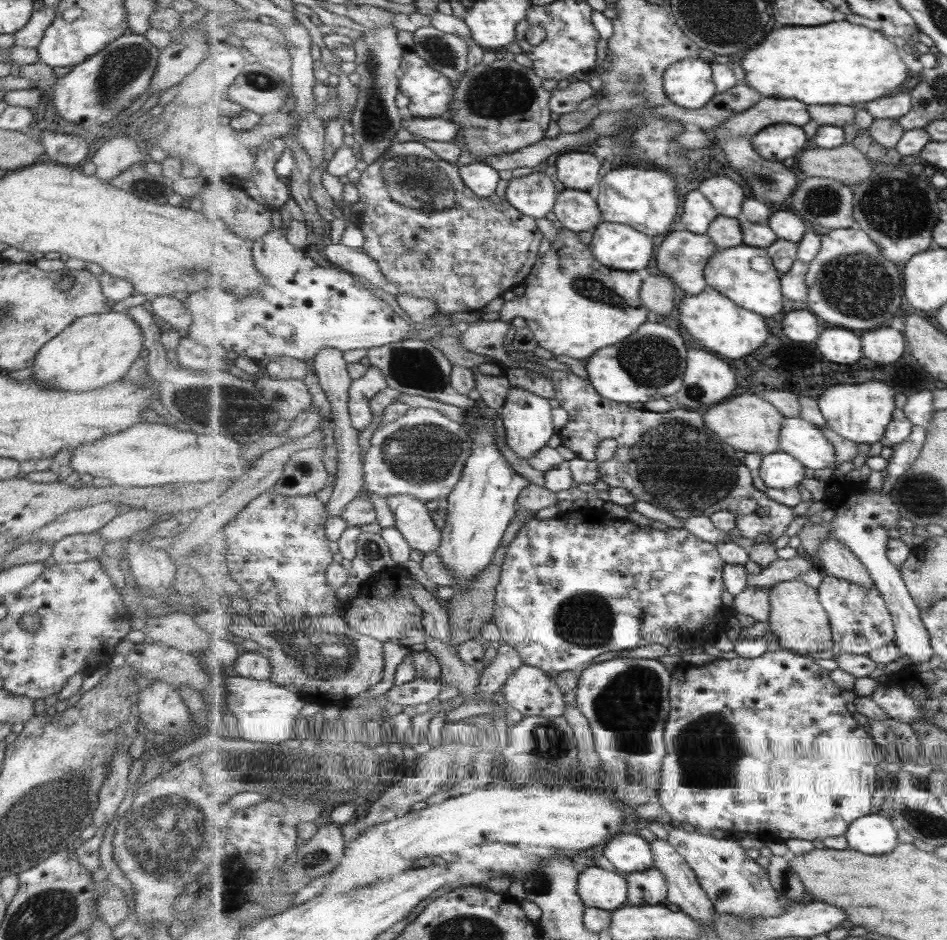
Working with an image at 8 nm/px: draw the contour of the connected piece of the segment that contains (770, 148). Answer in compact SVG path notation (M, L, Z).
M777 124L764 128L753 138L753 146L763 159L769 161L791 162L797 150L806 150L809 138L803 128L793 124Z

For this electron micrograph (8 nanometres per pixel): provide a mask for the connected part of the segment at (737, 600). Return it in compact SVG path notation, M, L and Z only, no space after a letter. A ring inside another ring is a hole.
M747 587L741 594L734 595L731 611L734 616L739 614L753 617L756 621L767 622L770 617L770 587Z

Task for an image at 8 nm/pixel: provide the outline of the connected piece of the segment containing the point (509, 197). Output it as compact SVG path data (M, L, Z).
M533 172L521 178L512 178L508 181L508 187L504 188L505 200L507 200L514 208L517 208L525 216L535 218L545 218L549 212L554 213L554 209L558 200L559 193L553 184L553 180L549 176L545 176L543 172Z

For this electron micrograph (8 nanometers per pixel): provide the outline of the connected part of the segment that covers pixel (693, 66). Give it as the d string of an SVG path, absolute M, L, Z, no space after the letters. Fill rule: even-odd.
M699 58L681 60L669 67L664 84L670 102L691 110L708 106L719 93L712 63Z

